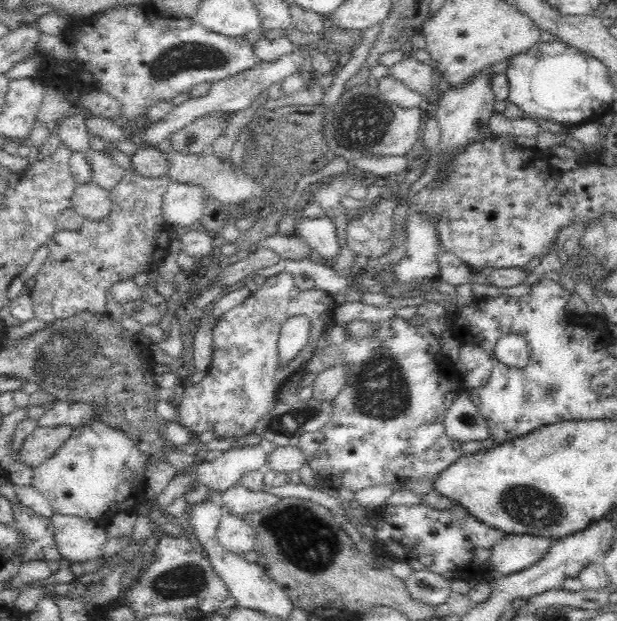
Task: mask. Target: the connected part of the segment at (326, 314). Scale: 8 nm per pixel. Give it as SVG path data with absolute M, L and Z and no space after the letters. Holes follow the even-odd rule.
M281 272L270 277L264 278L263 284L257 292L251 293L245 298L243 304L235 306L229 310L223 318L217 321L213 329L213 352L212 361L208 371L197 382L192 385L183 380L178 391L177 423L182 427L193 431L195 434L210 430L219 439L240 439L243 434L255 428L257 420L263 418L267 412L275 408L277 392L281 384L305 362L311 358L311 350L318 346L320 337L325 336L325 326L333 320L337 301L331 298L330 294L324 290L301 290L295 285L293 275L289 272ZM293 316L305 316L309 319L309 334L305 346L291 358L287 364L278 362L278 338L280 330L287 320Z

